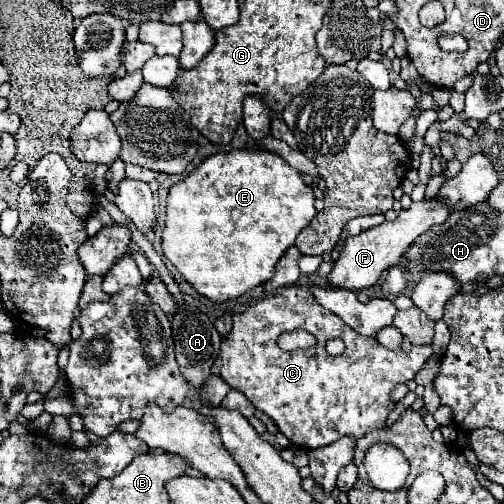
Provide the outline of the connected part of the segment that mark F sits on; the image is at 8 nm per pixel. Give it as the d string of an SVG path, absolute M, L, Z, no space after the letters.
M421 200L417 204L411 204L411 208L407 208L407 210L401 210L393 222L383 222L375 228L363 230L361 234L347 238L339 260L335 262L331 274L327 276L327 282L331 286L347 288L347 290L363 290L363 288L377 284L381 274L387 268L395 266L401 260L401 256L407 252L407 248L423 232L427 232L435 224L443 224L449 218L449 214L451 214L451 210L437 204L435 200Z

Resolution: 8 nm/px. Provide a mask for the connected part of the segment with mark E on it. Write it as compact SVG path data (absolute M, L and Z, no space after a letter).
M231 150L203 160L185 180L177 182L167 196L167 216L161 236L163 256L179 270L201 296L213 302L235 300L251 288L265 284L279 258L293 246L297 234L311 222L315 212L315 196L311 186L305 186L299 172L283 158L267 150Z

